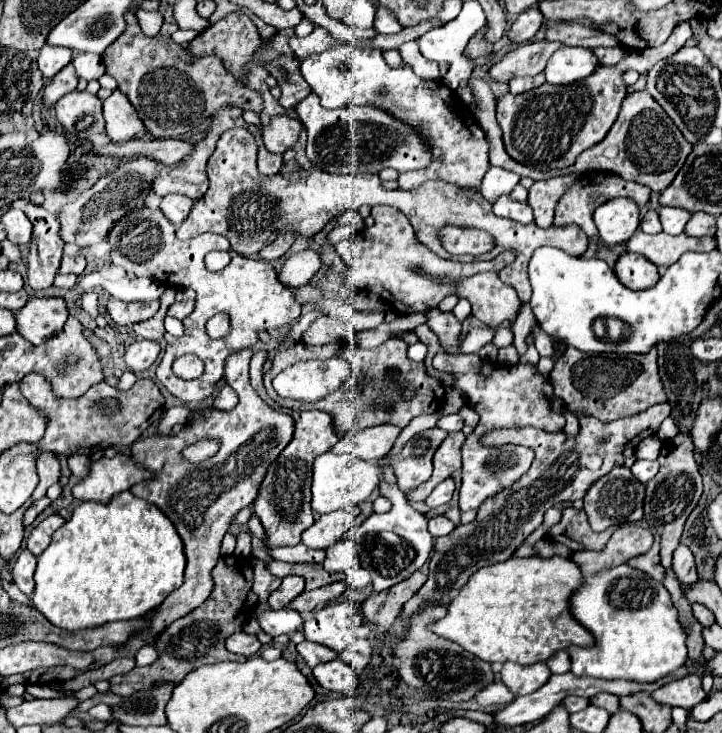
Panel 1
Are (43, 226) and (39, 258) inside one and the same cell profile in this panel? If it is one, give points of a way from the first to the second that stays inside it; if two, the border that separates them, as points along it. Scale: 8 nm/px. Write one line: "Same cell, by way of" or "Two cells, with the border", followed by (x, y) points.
Same cell, by way of (41, 243), (40, 258)

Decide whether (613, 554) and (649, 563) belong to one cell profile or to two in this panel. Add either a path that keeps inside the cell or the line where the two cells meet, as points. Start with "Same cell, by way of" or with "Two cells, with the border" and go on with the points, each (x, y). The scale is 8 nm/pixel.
Two cells, with the border (628, 564), (628, 561), (630, 559), (633, 559), (634, 557), (639, 557), (640, 555), (647, 553), (652, 548), (653, 531)

